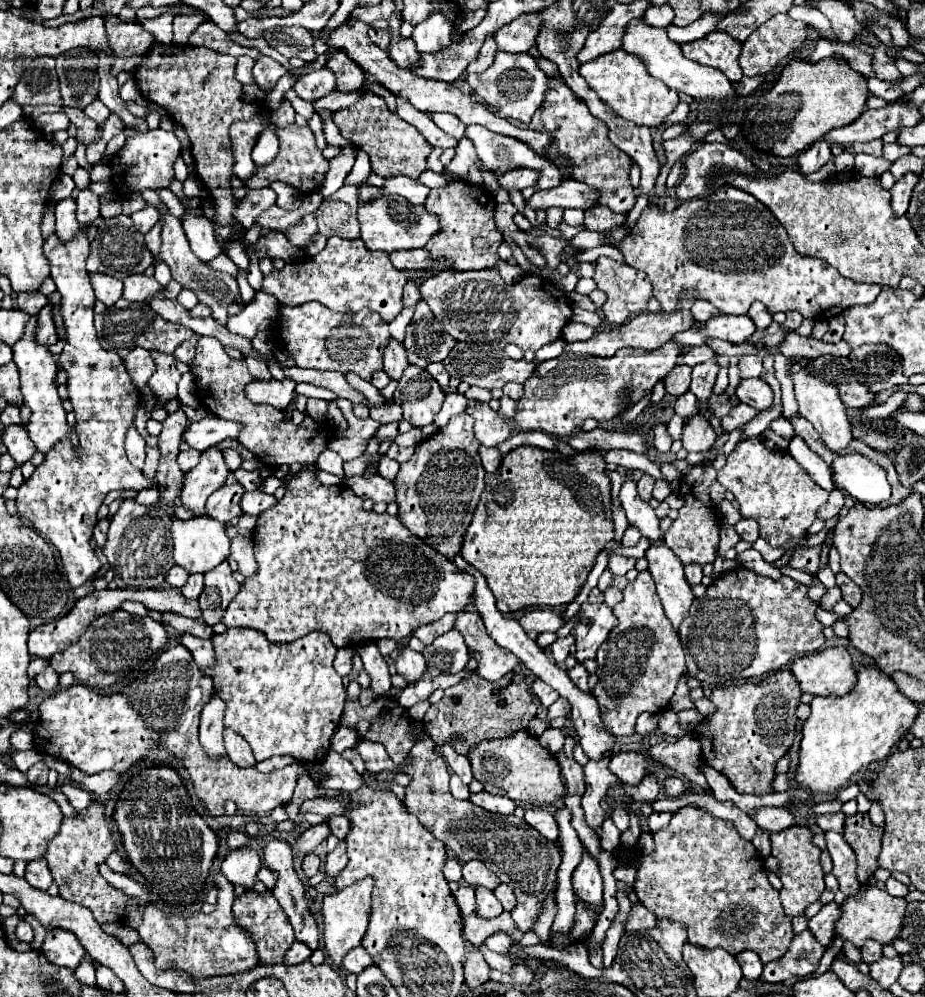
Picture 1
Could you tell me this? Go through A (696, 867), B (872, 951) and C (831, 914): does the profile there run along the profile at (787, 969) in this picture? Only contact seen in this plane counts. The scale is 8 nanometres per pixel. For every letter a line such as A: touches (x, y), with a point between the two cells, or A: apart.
A: touches (784, 954)
B: apart
C: touches (815, 937)

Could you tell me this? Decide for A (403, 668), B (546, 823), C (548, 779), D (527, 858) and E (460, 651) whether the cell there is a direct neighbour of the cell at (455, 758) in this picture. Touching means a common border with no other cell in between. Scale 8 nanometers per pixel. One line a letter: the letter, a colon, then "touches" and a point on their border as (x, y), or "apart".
A: apart
B: apart
C: touches (471, 767)
D: touches (443, 759)
E: apart

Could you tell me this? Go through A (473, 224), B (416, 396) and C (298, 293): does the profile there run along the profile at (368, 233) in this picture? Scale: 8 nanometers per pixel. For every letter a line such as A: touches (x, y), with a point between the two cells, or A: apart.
A: touches (437, 220)
B: apart
C: touches (371, 249)

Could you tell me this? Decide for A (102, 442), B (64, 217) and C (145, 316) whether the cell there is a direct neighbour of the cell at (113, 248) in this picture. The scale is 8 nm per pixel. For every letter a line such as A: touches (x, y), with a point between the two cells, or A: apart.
A: touches (86, 259)
B: apart
C: apart

